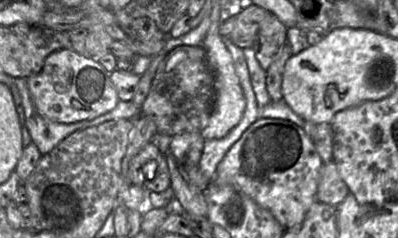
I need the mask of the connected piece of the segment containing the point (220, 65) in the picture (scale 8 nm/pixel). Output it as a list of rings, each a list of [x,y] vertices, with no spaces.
[[[211,22],[203,39],[202,47],[206,52],[207,62],[215,78],[215,98],[207,126],[201,131],[205,140],[225,137],[241,120],[246,107],[246,100],[236,75],[232,57],[228,52],[222,36],[219,34],[219,22]]]

